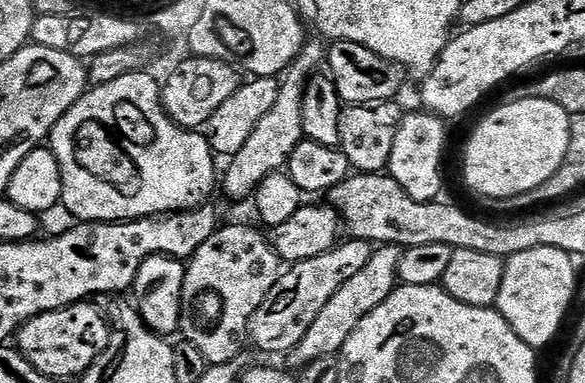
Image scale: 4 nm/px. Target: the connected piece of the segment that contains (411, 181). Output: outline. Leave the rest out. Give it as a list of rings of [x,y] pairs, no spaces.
[[[419,111],[401,120],[398,135],[394,139],[394,151],[390,151],[387,172],[415,201],[434,201],[441,195],[444,177],[440,174],[440,164],[444,161],[444,140],[448,133],[444,130],[445,122],[435,113]]]

